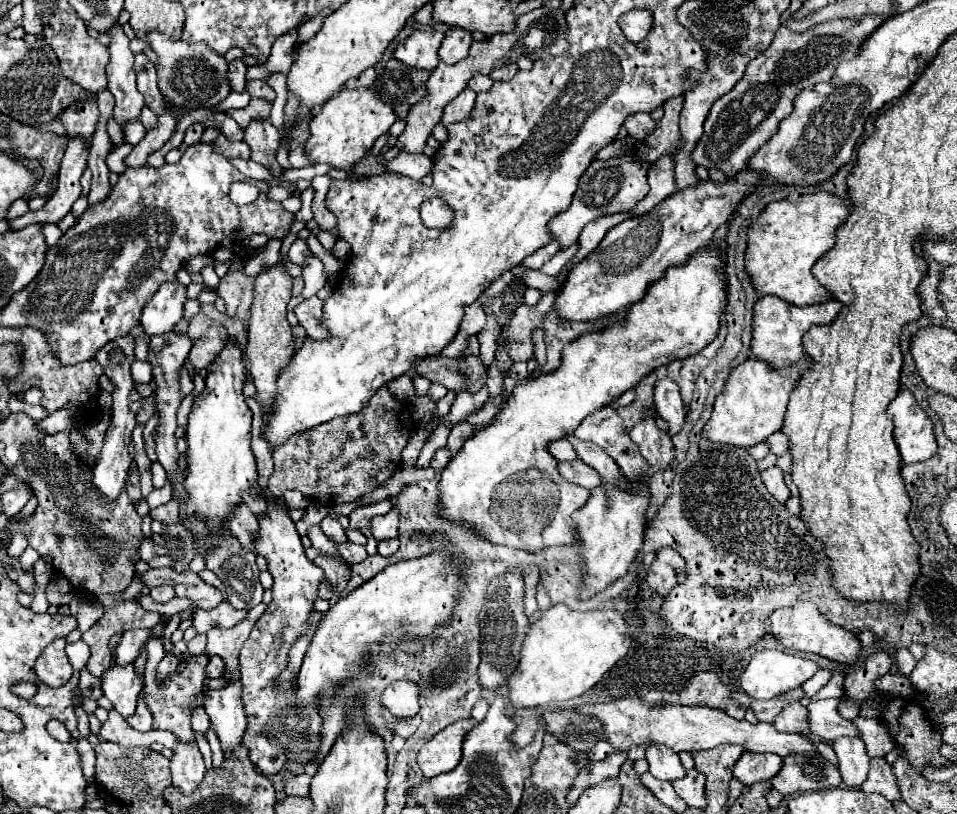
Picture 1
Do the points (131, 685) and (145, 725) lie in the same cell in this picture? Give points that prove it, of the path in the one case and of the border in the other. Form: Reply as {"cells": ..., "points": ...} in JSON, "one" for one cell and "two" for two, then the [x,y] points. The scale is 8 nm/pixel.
{"cells":"two","points":[[126,718],[130,717],[131,715],[134,715],[134,712],[136,711],[138,705],[140,694],[143,693]]}

